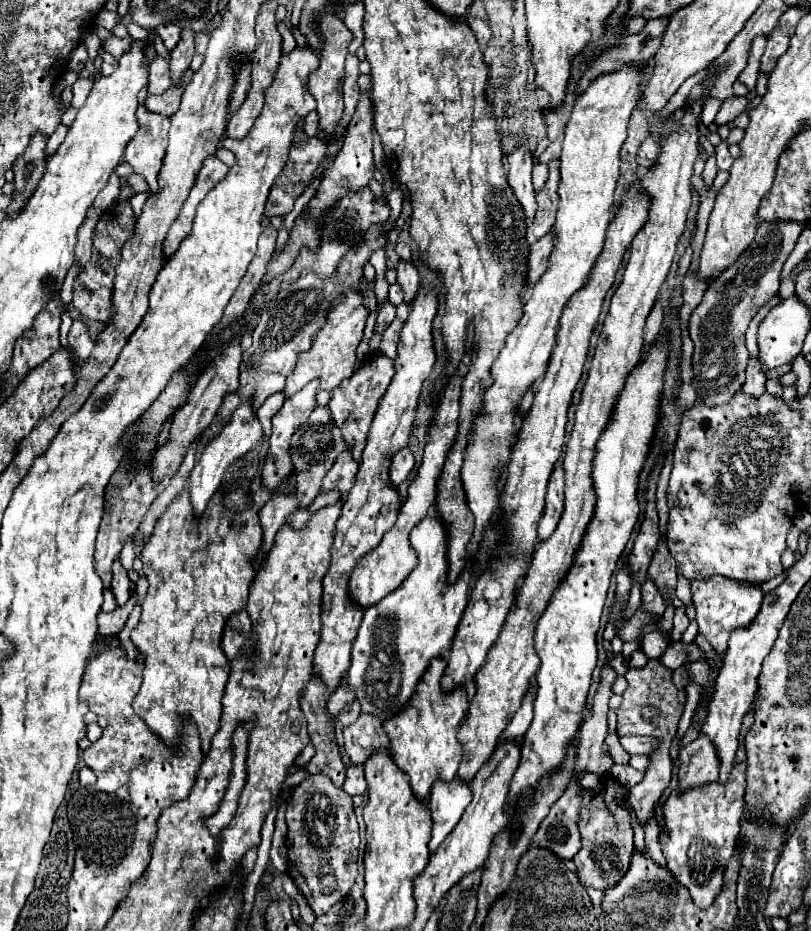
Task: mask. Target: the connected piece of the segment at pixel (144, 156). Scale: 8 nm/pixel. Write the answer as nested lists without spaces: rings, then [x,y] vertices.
[[[139,105],[137,109],[137,117],[139,117],[139,133],[131,139],[131,145],[127,145],[125,149],[125,161],[133,167],[135,173],[143,175],[151,187],[151,193],[157,189],[157,173],[159,173],[159,165],[163,159],[163,153],[167,149],[167,133],[169,133],[169,117],[159,115],[159,113],[151,113],[147,111],[143,105]]]

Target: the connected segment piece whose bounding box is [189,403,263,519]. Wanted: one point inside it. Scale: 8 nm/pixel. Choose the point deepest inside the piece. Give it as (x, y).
(243, 432)

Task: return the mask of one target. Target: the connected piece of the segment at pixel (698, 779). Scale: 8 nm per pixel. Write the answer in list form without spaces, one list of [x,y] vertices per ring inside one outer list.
[[[705,735],[685,745],[679,753],[679,761],[679,791],[685,791],[695,785],[705,785],[709,781],[717,781],[719,777],[719,759],[715,757],[715,747]]]

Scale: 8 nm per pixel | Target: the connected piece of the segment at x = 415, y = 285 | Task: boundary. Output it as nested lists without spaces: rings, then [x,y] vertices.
[[[401,261],[397,265],[397,283],[401,285],[401,291],[403,291],[403,303],[411,305],[419,291],[419,273],[413,263]]]

